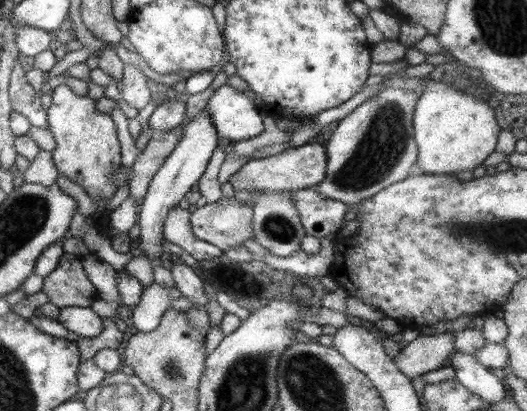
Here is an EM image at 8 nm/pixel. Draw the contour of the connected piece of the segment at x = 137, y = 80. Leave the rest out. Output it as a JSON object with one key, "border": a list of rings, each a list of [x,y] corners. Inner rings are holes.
{"border":[[[123,64],[122,78],[118,83],[118,90],[128,106],[140,110],[151,101],[150,91],[148,91],[146,83],[146,76],[134,64]]]}

